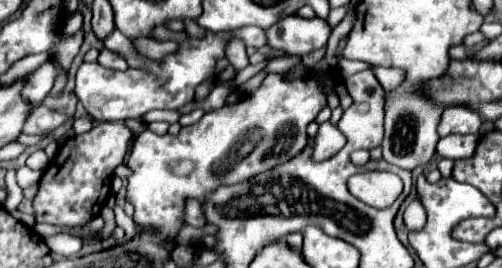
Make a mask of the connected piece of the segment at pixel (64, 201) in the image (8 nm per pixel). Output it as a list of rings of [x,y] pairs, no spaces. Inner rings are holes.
[[[98,123],[92,131],[76,135],[60,147],[54,161],[48,163],[40,189],[32,201],[38,223],[52,225],[86,225],[100,215],[110,193],[110,177],[128,153],[132,131],[124,123]]]

